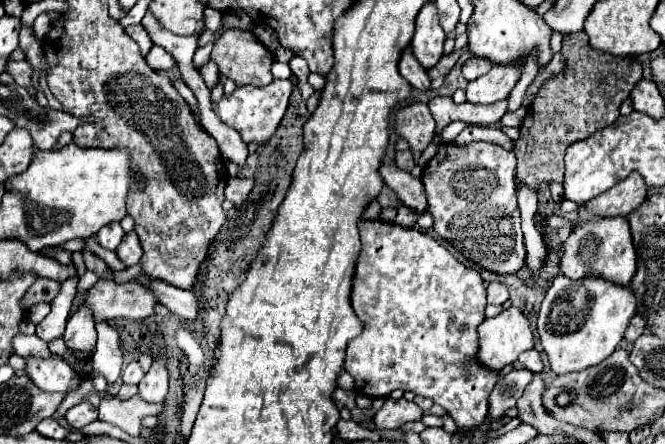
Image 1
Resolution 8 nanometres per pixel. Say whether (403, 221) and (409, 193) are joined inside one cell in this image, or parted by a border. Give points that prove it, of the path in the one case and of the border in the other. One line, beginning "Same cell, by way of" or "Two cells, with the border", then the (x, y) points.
Two cells, with the border (401, 202), (404, 203), (404, 205), (407, 205), (408, 207), (411, 207), (412, 209), (415, 209), (416, 211), (419, 211), (421, 213)

